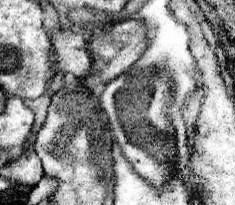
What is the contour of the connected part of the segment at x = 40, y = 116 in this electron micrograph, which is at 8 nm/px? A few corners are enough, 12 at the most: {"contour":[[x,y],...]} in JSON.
{"contour":[[42,94],[36,100],[24,100],[34,112],[32,136],[40,130],[46,108],[50,104],[50,94]]}

